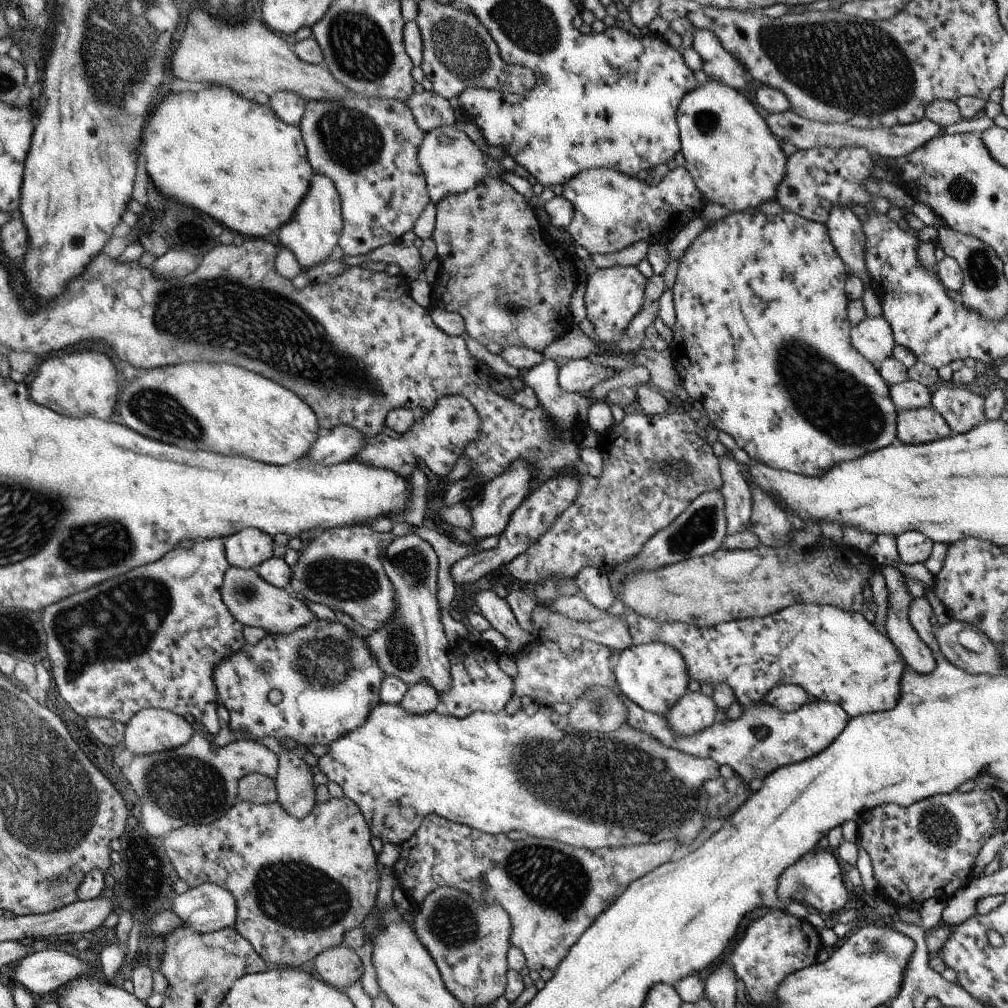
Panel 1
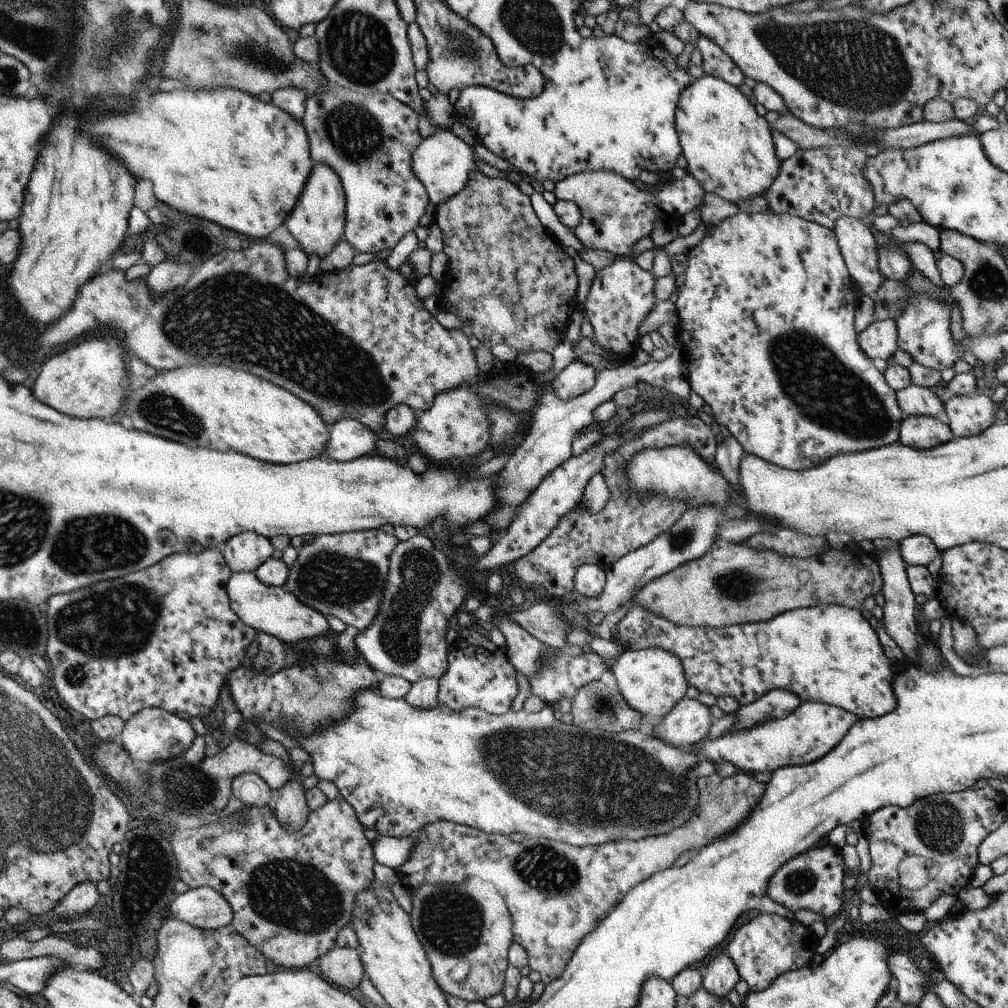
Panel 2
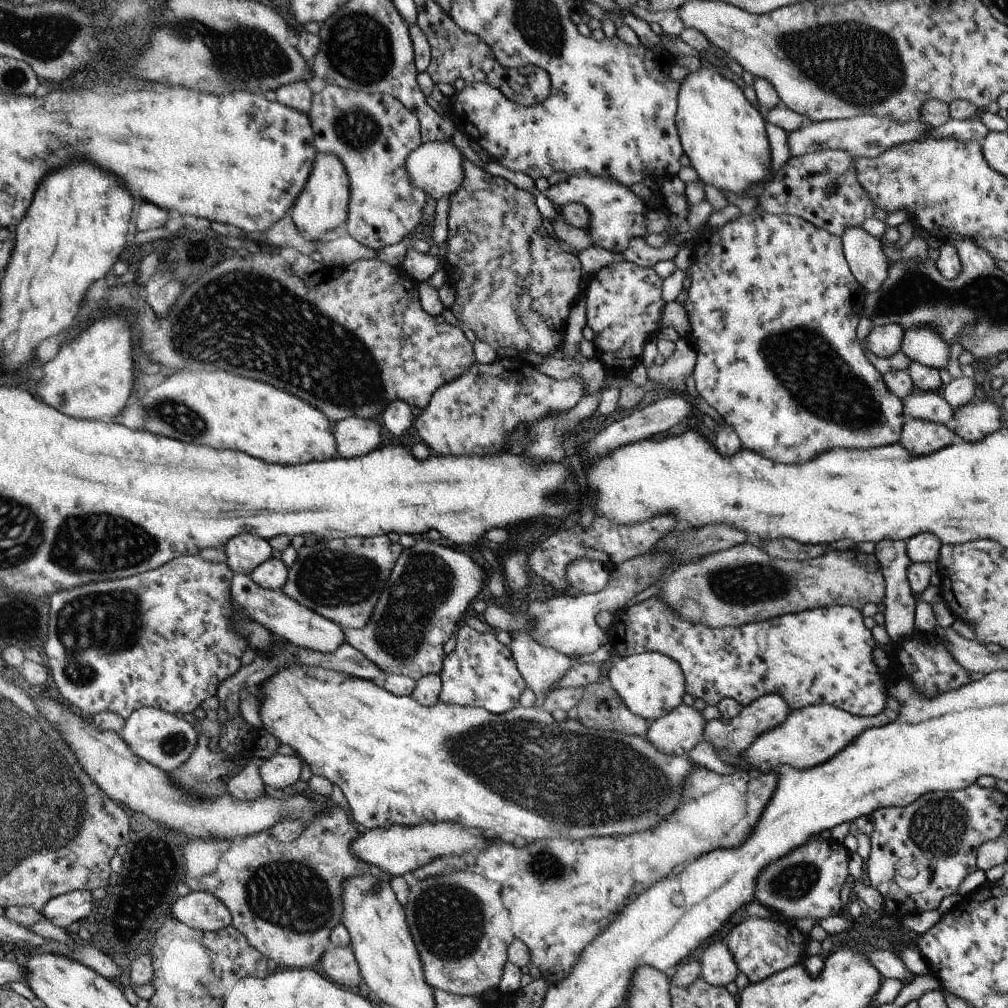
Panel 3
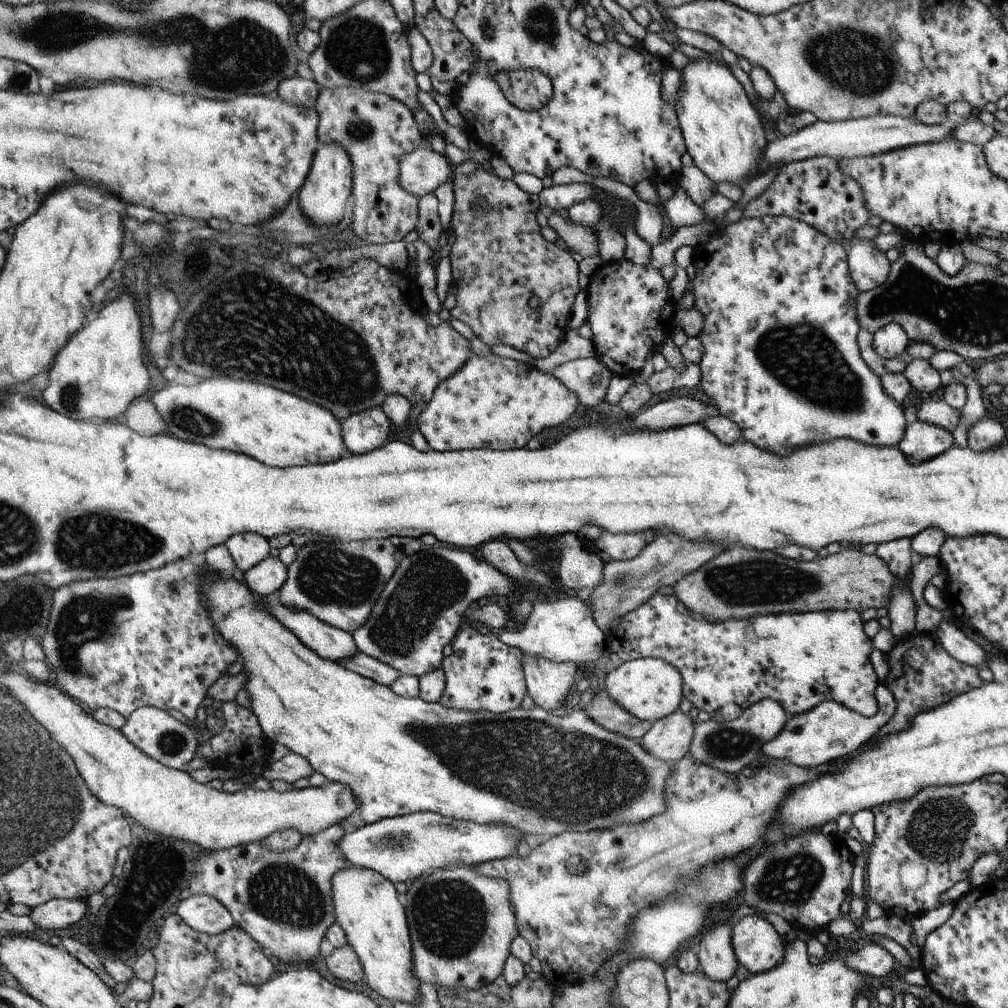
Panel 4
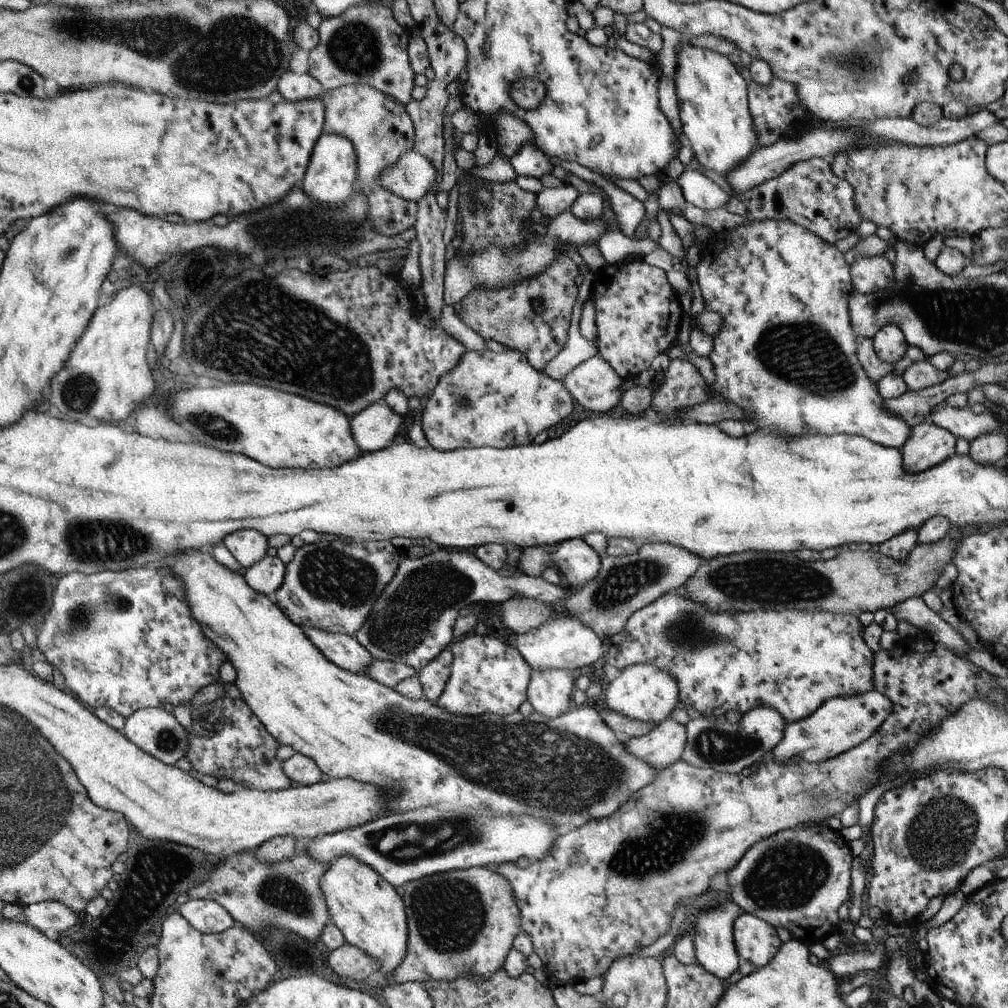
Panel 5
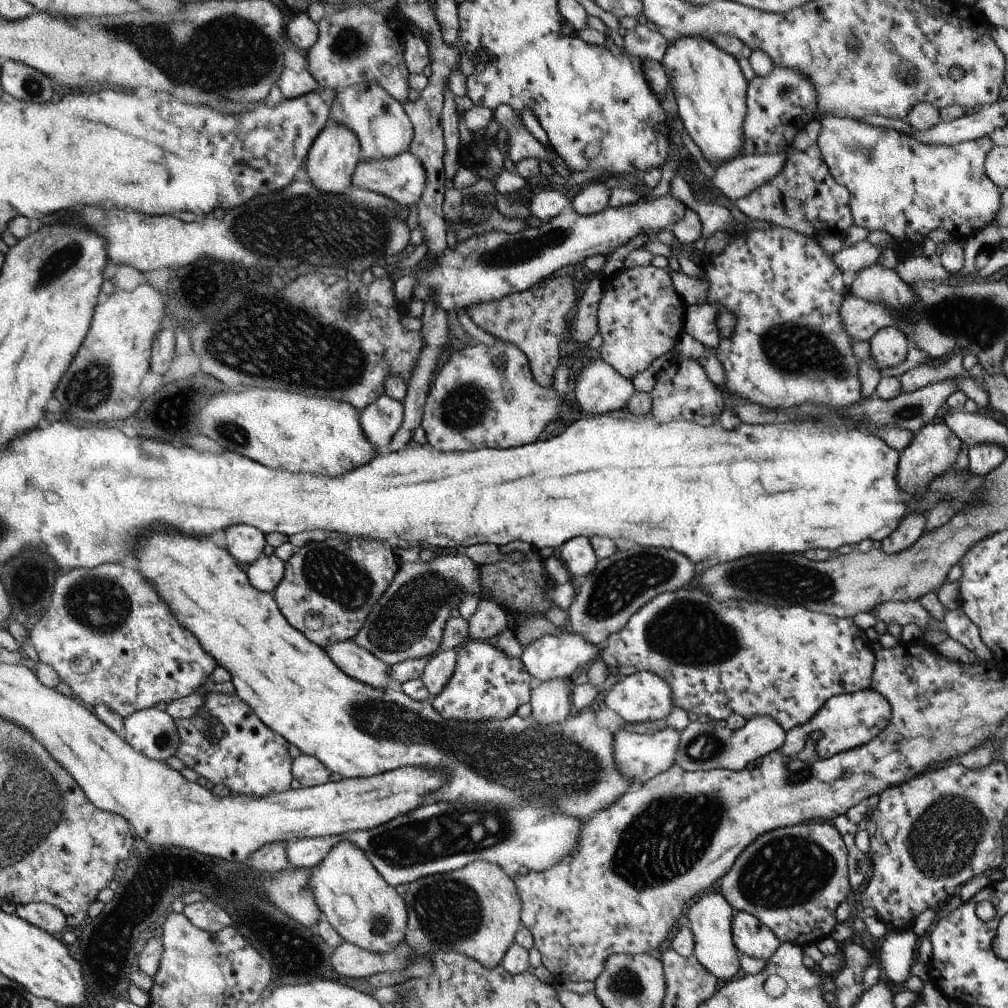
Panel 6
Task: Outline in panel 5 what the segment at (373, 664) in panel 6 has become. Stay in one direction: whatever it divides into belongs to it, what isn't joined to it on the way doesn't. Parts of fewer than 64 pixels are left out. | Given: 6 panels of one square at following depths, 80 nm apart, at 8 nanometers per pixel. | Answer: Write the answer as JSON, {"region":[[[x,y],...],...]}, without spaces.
{"region":[[[302,628],[307,637],[325,654],[328,660],[348,672],[366,675],[367,669],[375,660],[365,645],[354,636]]]}

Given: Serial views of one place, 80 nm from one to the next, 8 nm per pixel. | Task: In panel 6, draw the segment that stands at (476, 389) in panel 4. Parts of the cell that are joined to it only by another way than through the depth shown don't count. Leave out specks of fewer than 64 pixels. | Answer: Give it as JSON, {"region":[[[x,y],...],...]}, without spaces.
{"region":[[[498,341],[492,346],[484,343],[468,345],[461,350],[454,351],[450,358],[446,360],[444,366],[440,368],[440,372],[433,378],[431,389],[427,394],[420,427],[425,430],[428,445],[433,449],[438,448],[440,452],[466,452],[466,450],[480,450],[482,448],[518,448],[518,446],[524,446],[524,444],[538,441],[538,436],[542,434],[542,430],[545,430],[550,422],[554,422],[561,412],[561,409],[558,408],[560,406],[559,395],[560,393],[557,392],[554,386],[546,388],[537,383],[536,378],[533,376],[531,365],[529,364],[529,357],[517,345],[502,341]]]}

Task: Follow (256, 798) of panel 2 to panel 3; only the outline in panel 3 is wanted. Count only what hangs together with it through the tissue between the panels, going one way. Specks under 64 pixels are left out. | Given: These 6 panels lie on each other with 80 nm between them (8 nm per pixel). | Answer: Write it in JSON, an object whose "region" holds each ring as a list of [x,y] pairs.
{"region":[[[250,757],[244,762],[242,771],[230,778],[226,790],[240,800],[252,800],[260,795],[266,795],[265,781],[262,780],[260,773],[263,760],[261,757]]]}

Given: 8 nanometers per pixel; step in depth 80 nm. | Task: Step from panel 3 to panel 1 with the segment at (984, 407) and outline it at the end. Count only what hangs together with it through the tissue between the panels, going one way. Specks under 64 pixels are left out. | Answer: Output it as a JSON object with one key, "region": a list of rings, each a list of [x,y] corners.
{"region":[[[946,383],[932,393],[931,406],[945,418],[954,434],[967,433],[988,420],[984,416],[984,397],[965,386]]]}

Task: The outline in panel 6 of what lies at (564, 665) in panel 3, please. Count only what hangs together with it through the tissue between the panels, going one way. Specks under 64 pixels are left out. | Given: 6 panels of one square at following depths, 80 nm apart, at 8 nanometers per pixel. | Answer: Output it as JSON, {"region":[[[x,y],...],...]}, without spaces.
{"region":[[[554,679],[532,685],[531,716],[539,725],[562,724],[573,714],[570,680]]]}

